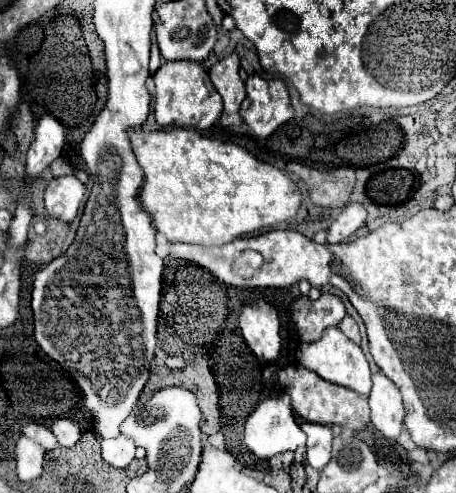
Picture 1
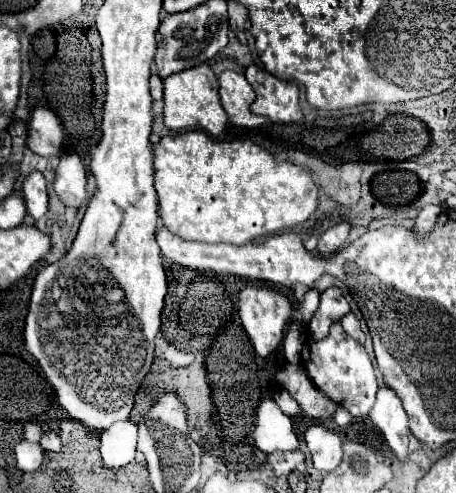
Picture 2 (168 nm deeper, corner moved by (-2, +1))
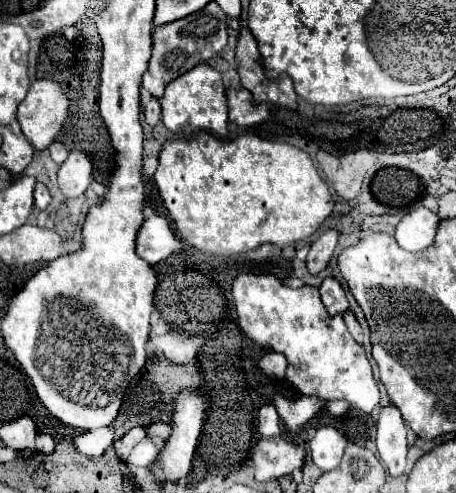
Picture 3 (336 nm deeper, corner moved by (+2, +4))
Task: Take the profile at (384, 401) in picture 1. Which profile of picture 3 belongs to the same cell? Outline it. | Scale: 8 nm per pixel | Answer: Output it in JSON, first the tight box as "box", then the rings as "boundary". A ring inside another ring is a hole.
{"box":[377,405,407,477],"boundary":[[[385,405],[377,419],[377,451],[387,471],[393,477],[405,473],[407,463],[407,437],[405,423],[395,405]]]}

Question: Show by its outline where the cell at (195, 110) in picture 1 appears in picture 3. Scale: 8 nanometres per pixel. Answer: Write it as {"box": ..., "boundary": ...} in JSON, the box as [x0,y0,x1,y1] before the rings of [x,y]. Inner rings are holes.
{"box":[161,63,227,138],"boundary":[[[201,63],[193,67],[193,71],[187,71],[185,75],[173,79],[169,87],[165,87],[165,95],[161,97],[161,109],[163,109],[163,123],[173,133],[195,133],[195,131],[207,131],[217,137],[227,138],[227,107],[225,107],[225,89],[221,75]]]}

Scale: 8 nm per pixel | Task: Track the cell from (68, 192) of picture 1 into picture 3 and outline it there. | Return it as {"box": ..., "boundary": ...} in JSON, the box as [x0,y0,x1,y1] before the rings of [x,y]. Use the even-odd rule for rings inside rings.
{"box":[57,151,93,199],"boundary":[[[71,151],[65,163],[57,173],[59,189],[67,199],[79,197],[85,193],[89,183],[93,181],[93,163],[81,151]]]}

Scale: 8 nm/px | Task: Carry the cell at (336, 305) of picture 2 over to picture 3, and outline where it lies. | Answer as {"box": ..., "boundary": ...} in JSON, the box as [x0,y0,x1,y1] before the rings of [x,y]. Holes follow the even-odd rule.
{"box":[319,279,349,317],"boundary":[[[325,279],[323,285],[319,287],[319,291],[321,291],[321,301],[331,317],[337,313],[343,313],[349,307],[345,291],[337,279]]]}

